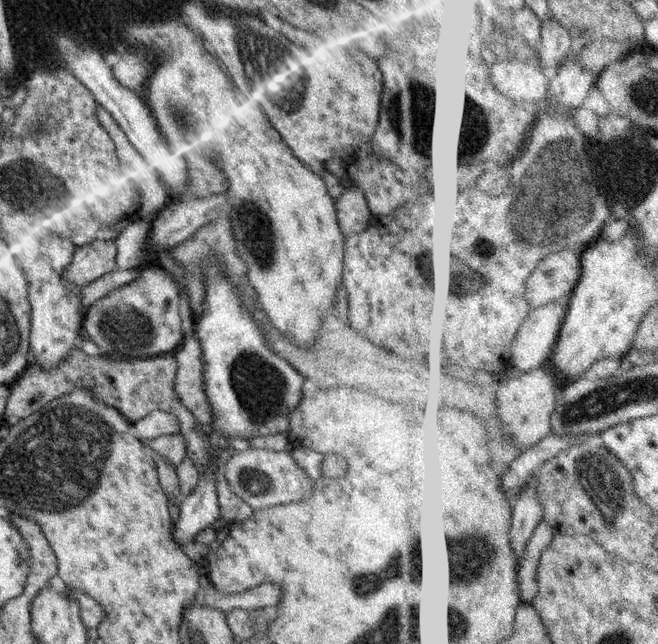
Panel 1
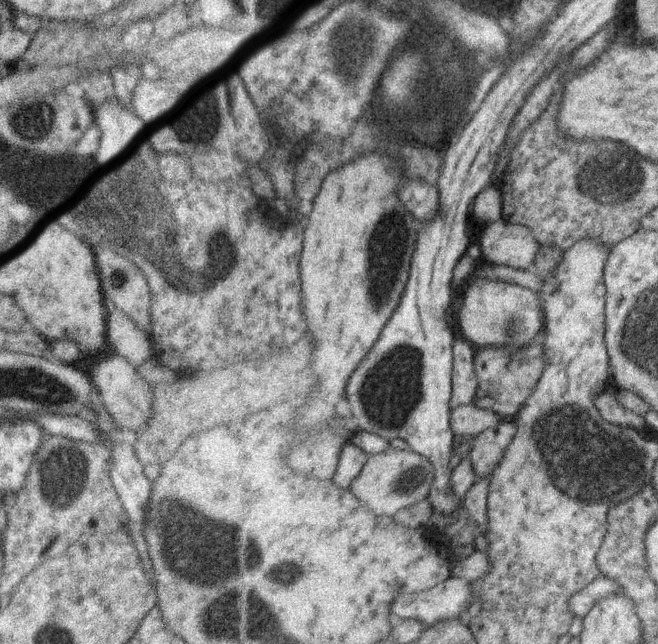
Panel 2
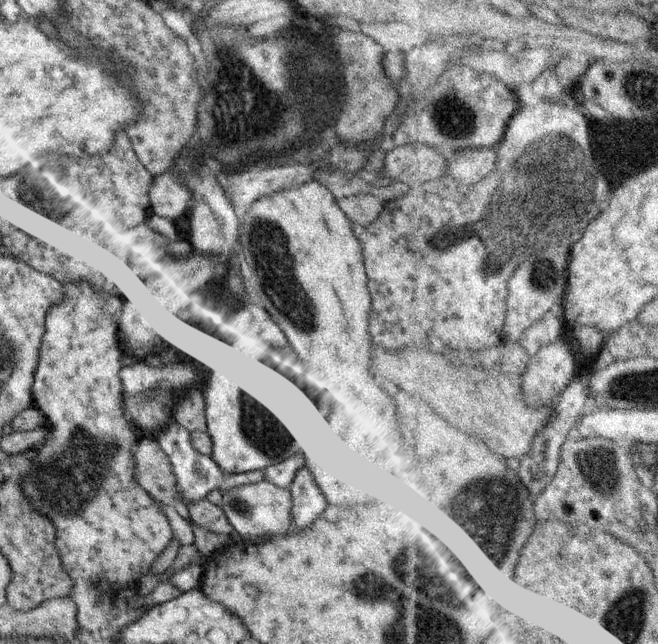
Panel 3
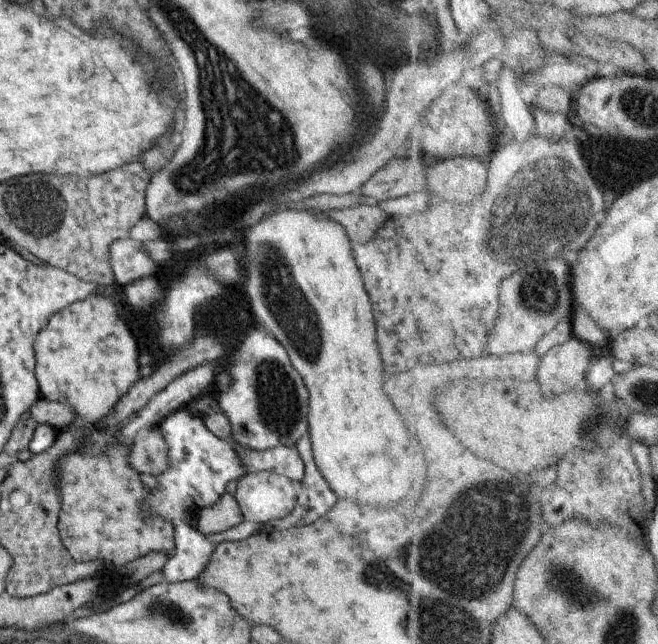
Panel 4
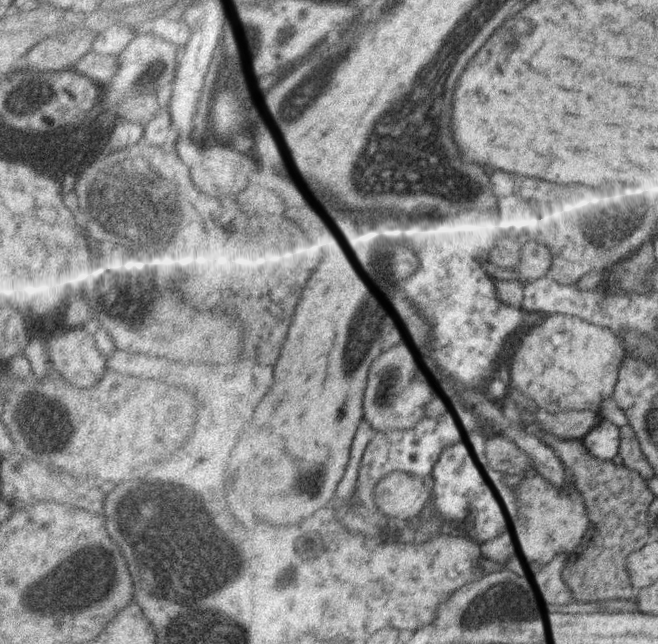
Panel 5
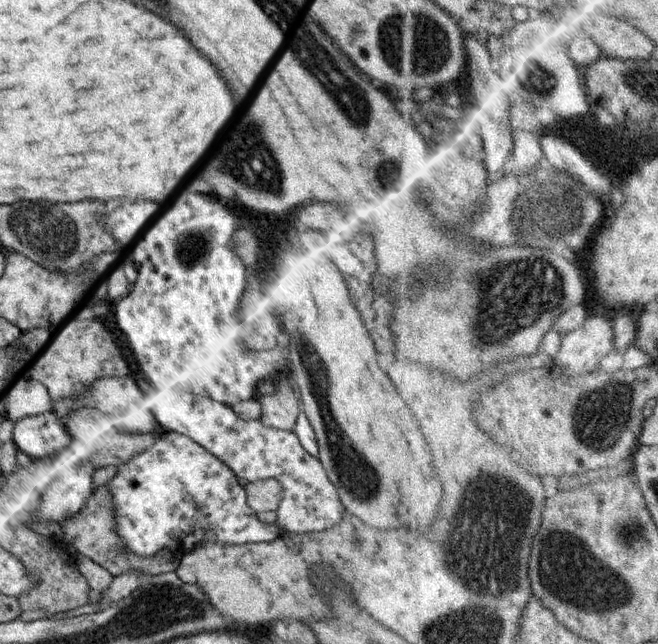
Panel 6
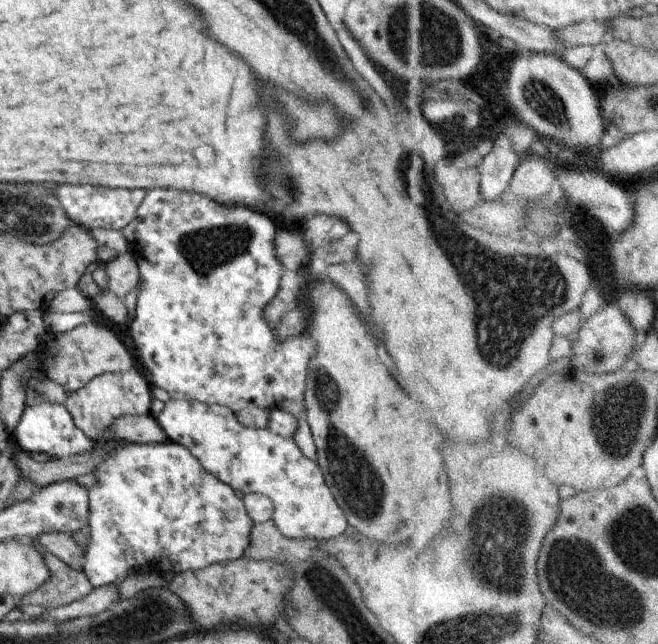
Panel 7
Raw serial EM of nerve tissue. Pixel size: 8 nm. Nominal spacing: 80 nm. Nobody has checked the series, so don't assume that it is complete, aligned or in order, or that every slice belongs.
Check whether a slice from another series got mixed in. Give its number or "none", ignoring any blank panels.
none

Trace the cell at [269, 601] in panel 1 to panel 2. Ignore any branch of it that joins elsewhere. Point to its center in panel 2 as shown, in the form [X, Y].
[448, 600]

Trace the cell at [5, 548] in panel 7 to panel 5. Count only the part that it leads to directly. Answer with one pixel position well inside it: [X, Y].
[647, 565]

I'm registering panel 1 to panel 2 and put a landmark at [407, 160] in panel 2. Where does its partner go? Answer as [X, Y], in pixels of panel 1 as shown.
[238, 166]

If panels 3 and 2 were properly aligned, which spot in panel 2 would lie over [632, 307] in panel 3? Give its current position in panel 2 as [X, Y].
[25, 308]

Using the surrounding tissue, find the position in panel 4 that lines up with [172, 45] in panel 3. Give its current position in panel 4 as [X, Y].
[168, 57]

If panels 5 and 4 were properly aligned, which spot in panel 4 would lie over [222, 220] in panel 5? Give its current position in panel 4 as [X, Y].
[456, 231]

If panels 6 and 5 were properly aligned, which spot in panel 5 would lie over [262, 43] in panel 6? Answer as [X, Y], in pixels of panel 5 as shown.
[404, 36]

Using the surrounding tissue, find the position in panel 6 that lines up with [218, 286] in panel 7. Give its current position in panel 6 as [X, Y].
[204, 284]

